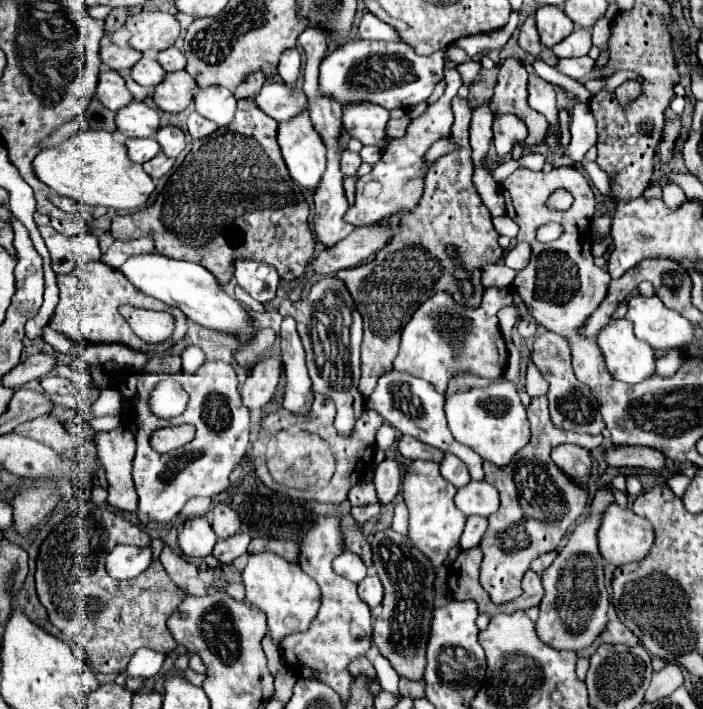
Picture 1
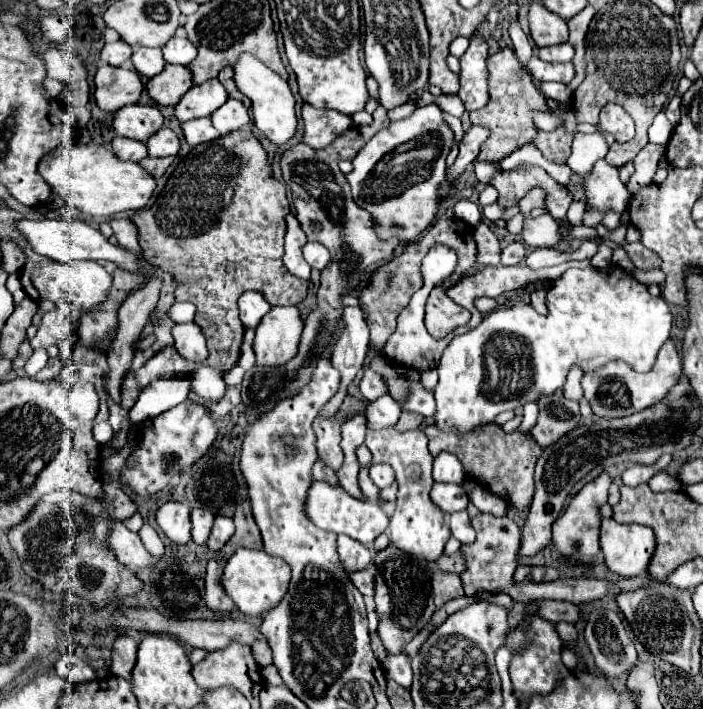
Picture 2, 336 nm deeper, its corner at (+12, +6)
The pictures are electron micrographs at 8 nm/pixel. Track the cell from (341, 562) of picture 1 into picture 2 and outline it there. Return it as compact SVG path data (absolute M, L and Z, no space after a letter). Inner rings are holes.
M344 534L338 536L338 554L340 554L342 566L350 574L364 570L372 562L372 552L364 544L354 542L352 538L348 538Z

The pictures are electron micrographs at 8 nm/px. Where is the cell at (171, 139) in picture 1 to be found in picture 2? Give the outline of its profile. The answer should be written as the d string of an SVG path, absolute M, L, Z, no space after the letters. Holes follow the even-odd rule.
M160 128L152 138L146 142L148 146L148 156L152 158L162 158L162 156L176 156L180 150L178 136L170 128Z

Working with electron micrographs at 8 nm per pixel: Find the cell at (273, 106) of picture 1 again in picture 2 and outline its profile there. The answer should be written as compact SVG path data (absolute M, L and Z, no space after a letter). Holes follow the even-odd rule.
M228 98L226 104L220 106L212 114L212 124L220 134L244 128L244 126L248 126L248 122L250 122L248 110L244 108L244 104L240 100L232 100L232 98Z

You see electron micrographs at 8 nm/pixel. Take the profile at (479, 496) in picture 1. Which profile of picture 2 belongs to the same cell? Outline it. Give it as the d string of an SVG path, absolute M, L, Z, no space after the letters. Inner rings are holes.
M434 484L430 498L446 514L466 510L468 506L468 496L460 484Z

